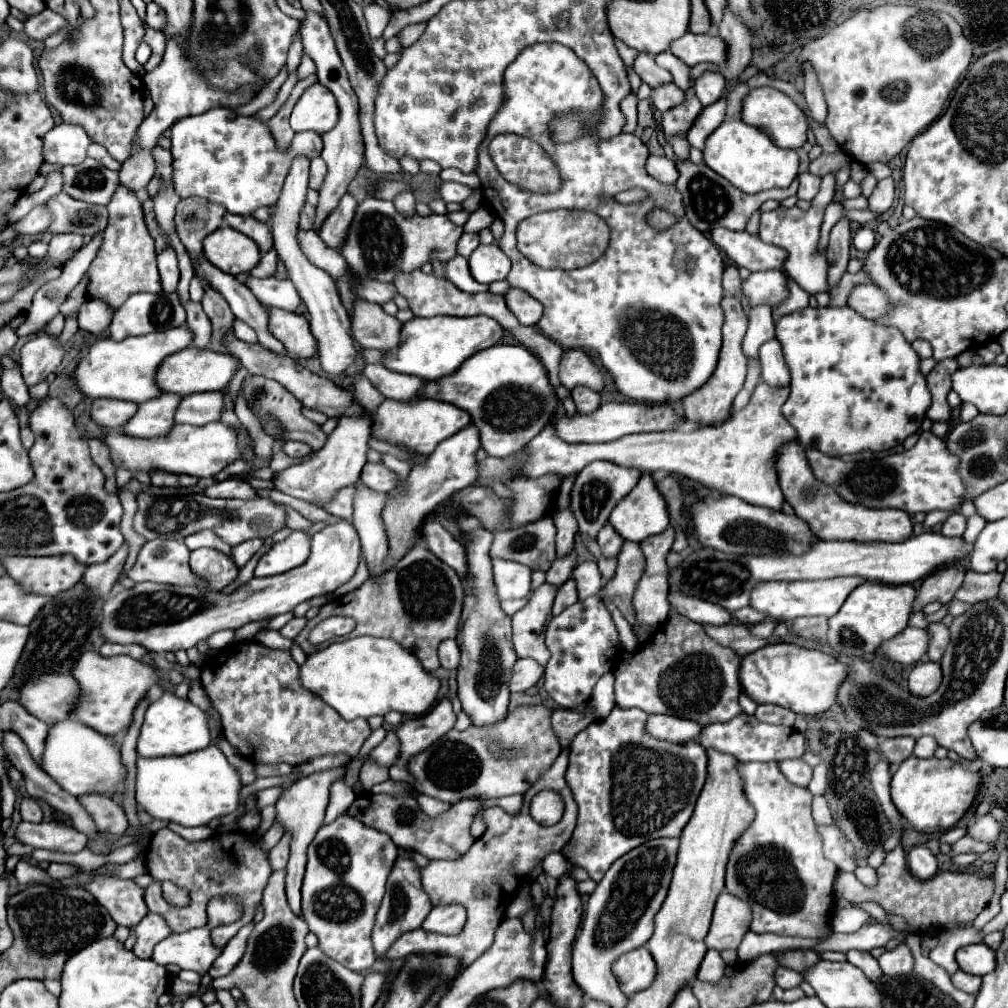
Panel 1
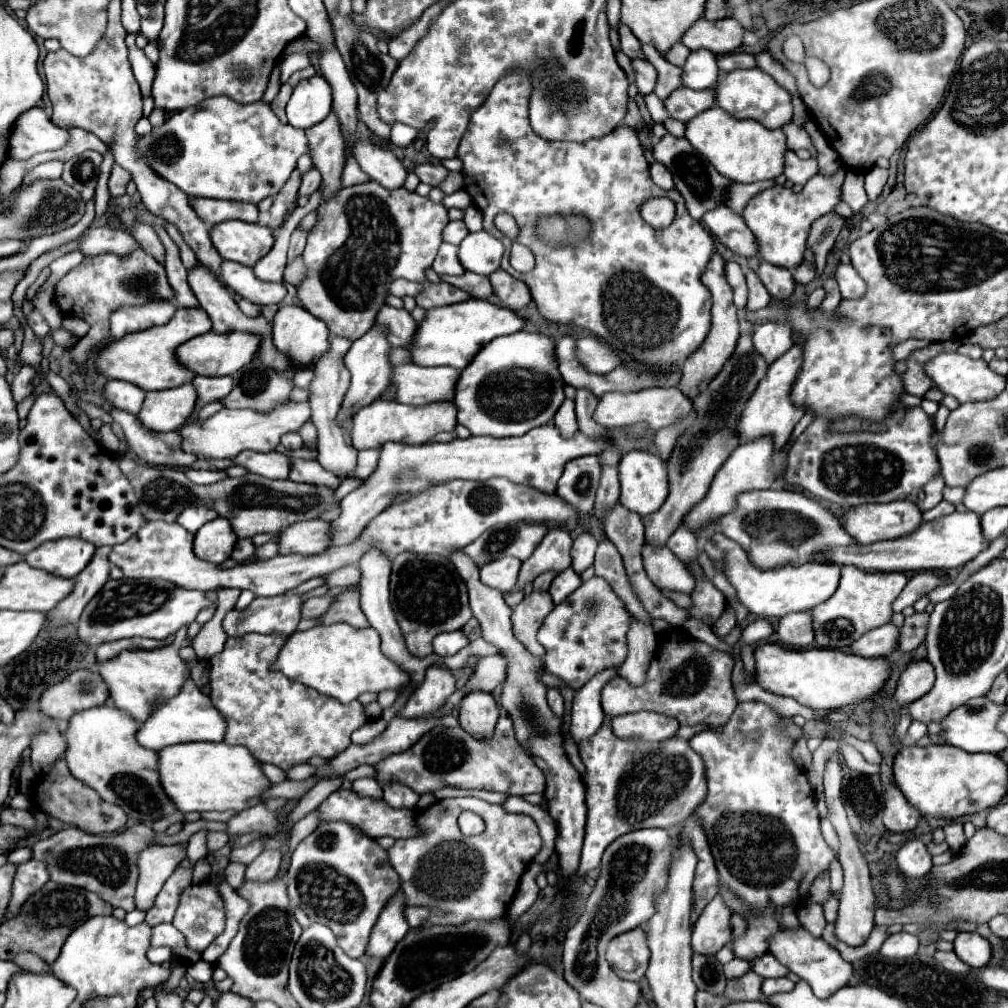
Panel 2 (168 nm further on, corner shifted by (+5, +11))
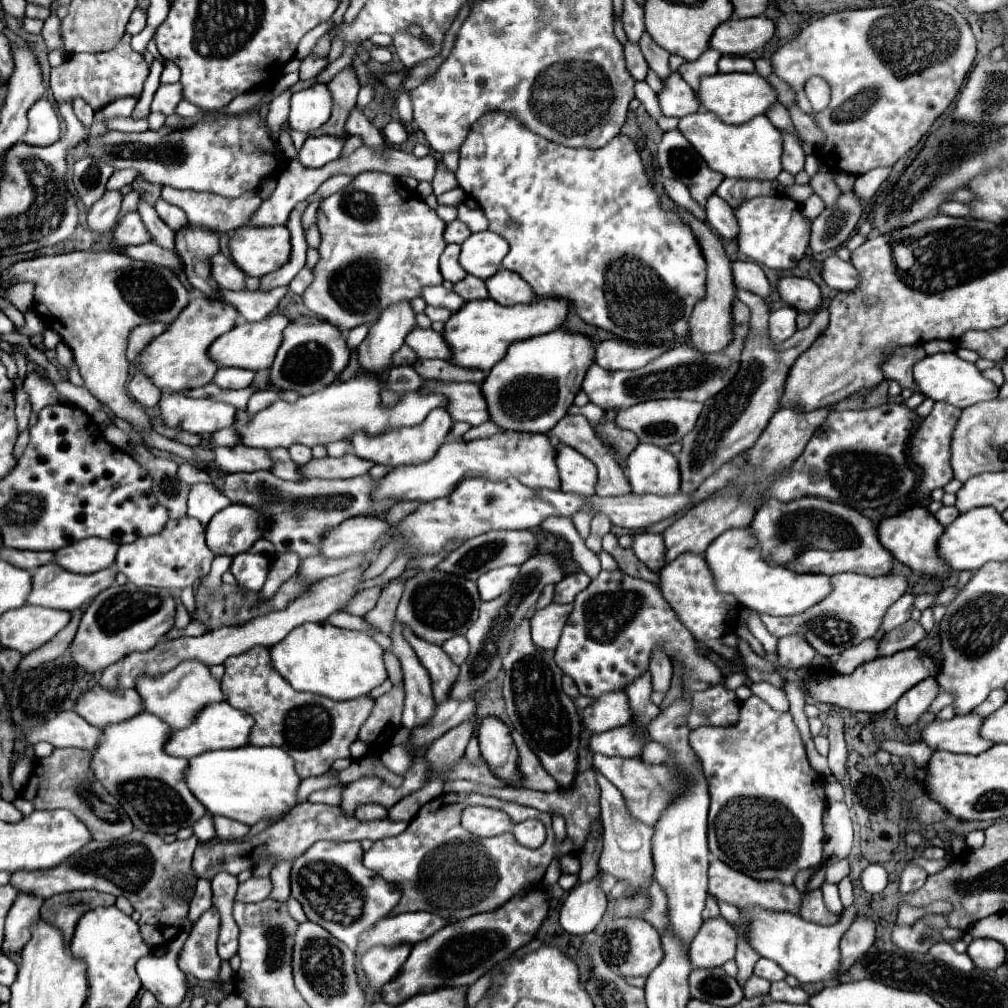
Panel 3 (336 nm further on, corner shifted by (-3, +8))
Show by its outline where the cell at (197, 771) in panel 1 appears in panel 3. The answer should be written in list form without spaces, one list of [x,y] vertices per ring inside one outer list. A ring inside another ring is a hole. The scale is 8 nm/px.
[[[242,746],[232,750],[204,752],[190,760],[186,770],[186,782],[192,794],[206,806],[214,816],[226,816],[236,822],[254,826],[260,820],[278,822],[284,814],[298,804],[296,792],[300,786],[300,776],[294,770],[292,756],[276,746]]]

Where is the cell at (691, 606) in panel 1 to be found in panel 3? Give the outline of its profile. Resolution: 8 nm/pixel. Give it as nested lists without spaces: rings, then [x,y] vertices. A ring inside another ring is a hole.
[[[638,532],[634,534],[632,550],[652,572],[660,572],[664,568],[664,540],[660,534]]]

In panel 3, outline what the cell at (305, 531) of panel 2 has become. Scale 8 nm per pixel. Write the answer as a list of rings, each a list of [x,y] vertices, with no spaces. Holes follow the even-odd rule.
[[[356,516],[342,522],[324,536],[322,556],[340,558],[344,554],[364,554],[380,542],[380,534],[388,530],[388,522],[378,516]]]

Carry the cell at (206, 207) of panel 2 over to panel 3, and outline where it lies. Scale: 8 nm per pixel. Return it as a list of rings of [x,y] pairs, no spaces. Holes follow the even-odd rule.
[[[162,186],[162,198],[168,200],[170,204],[182,208],[186,212],[190,224],[206,226],[214,232],[230,232],[230,230],[236,230],[238,226],[244,226],[262,202],[262,198],[256,192],[242,194],[240,198],[224,198],[224,196],[218,196],[218,194],[196,192],[196,190],[174,190],[170,186]]]

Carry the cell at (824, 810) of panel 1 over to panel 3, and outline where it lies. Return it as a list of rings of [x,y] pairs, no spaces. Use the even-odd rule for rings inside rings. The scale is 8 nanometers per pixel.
[[[856,904],[844,908],[844,916],[834,926],[820,926],[812,924],[800,914],[784,914],[784,912],[770,912],[770,910],[740,910],[738,918],[738,934],[748,938],[748,944],[764,958],[774,960],[786,974],[796,976],[800,982],[832,982],[838,966],[840,966],[840,938],[848,930],[854,920]]]

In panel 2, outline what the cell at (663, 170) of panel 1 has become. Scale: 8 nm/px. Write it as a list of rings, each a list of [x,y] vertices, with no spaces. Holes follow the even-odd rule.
[[[652,163],[650,165],[650,175],[652,175],[652,181],[658,185],[658,187],[662,187],[662,189],[672,189],[674,187],[674,183],[672,183],[672,173],[662,165],[662,163]]]

